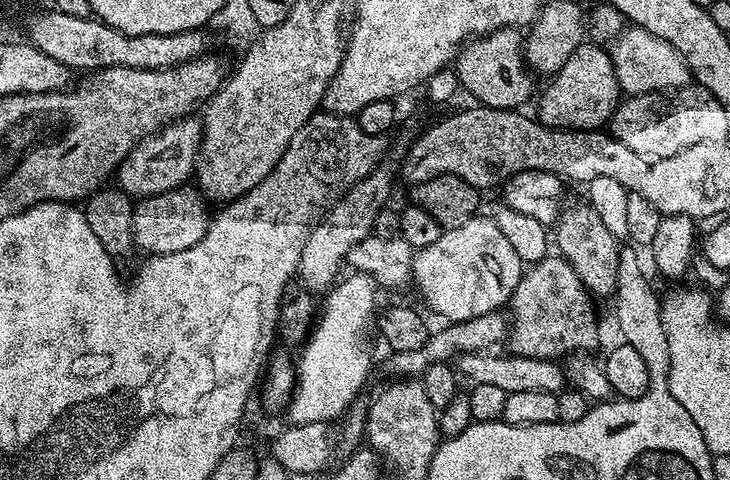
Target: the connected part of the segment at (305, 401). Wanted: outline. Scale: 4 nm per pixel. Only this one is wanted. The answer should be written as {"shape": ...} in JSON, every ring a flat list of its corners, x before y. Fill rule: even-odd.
{"shape":[[353,271,346,276,343,277,344,285,340,289,337,287,325,295,329,296,324,300,324,309,321,312,319,309,318,319,303,341,300,361,295,361,296,386,286,404,292,424,305,424,311,420,333,422,343,417,357,403,359,396,356,395,368,376,364,327,367,324,369,327,370,317,377,307,378,287,374,278,364,272]]}

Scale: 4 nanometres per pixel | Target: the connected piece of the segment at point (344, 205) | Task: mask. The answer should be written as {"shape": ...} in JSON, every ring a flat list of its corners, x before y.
{"shape":[[377,166,368,176,351,185,336,205,324,214,320,223,314,226,310,238,306,238,306,246,302,246,298,265,298,280,300,276,301,282,312,288,331,289,332,279,341,275,340,268,342,269,350,248,373,235,374,218,386,208,391,192,392,176,384,166]]}

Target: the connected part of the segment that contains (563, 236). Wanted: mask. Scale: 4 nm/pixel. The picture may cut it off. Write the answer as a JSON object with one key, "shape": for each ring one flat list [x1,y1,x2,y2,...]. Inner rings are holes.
{"shape":[[586,202,572,204,559,213,554,224,554,248,565,262,578,274,585,288,593,297,611,297,618,282,618,260,622,247,621,241,602,223,602,218,594,214,592,207],[556,228,556,232,555,232]]}

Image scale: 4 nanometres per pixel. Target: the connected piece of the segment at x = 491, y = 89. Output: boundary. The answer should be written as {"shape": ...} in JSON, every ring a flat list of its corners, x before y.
{"shape":[[499,28,486,36,468,41,456,53,454,69,459,87,473,96,477,105,486,108,523,109,532,96,533,73,524,63,522,36,517,29]]}

